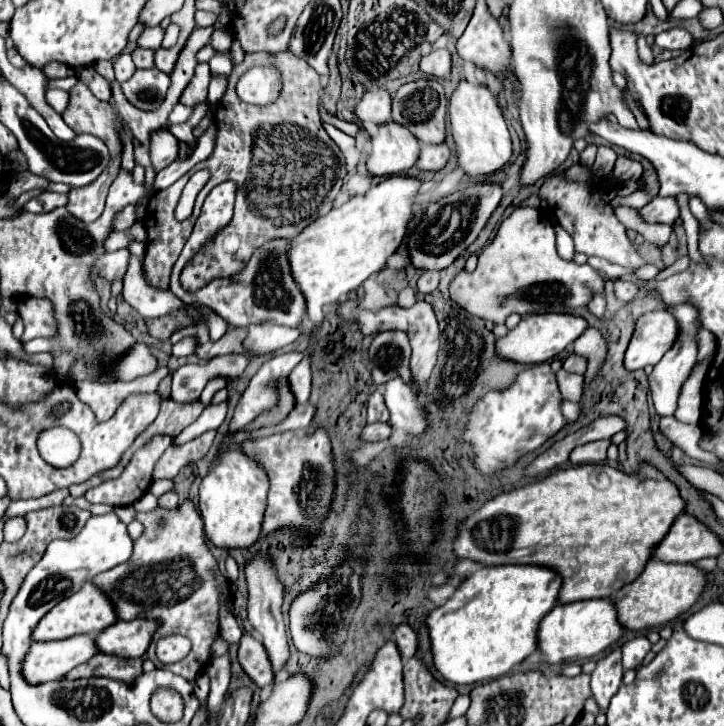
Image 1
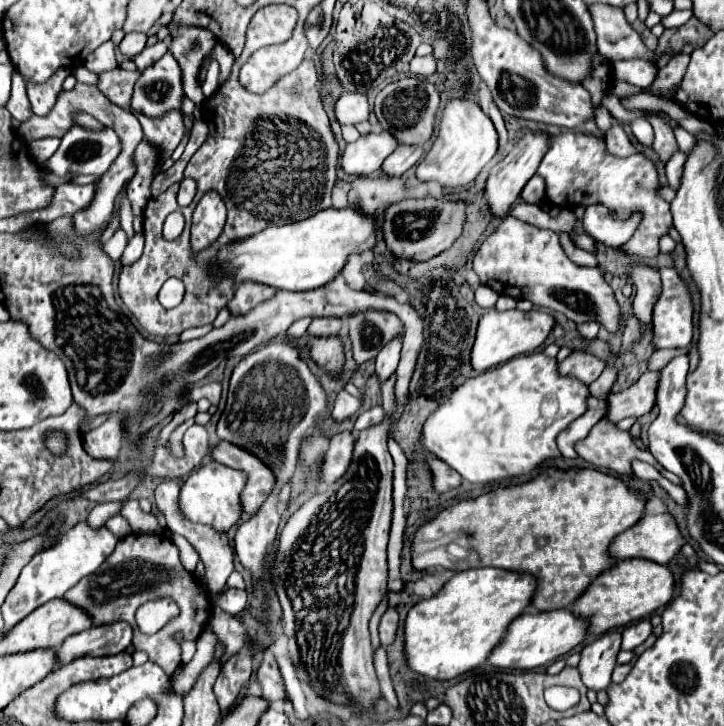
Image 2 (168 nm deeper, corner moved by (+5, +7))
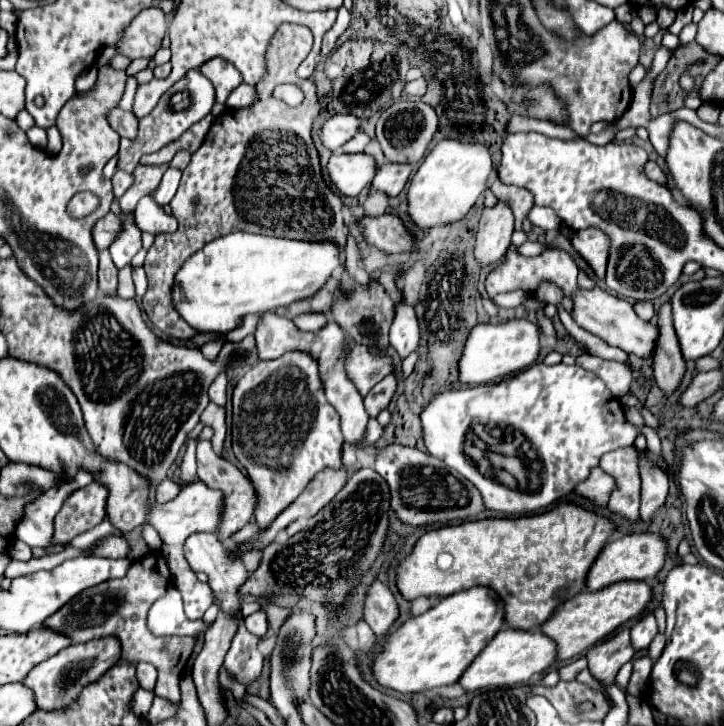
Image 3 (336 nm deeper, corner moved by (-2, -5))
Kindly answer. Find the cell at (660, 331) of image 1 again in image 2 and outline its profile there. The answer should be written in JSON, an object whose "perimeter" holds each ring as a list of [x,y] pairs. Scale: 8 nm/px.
{"perimeter":[[[675,268],[660,270],[663,280],[663,294],[659,296],[653,310],[653,344],[657,348],[687,348],[689,357],[689,373],[693,372],[699,363],[699,350],[693,344],[693,300],[687,282],[679,276]]]}

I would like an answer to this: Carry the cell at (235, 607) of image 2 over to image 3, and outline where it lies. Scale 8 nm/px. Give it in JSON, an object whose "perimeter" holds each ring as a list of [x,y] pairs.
{"perimeter":[[[260,610],[260,612],[254,612],[250,614],[248,618],[244,618],[244,626],[258,638],[262,638],[268,630],[268,622],[266,622],[266,614]]]}

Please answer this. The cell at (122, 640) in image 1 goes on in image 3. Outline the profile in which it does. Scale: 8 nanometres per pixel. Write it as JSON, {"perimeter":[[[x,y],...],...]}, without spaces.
{"perimeter":[[[114,636],[90,640],[90,642],[82,642],[82,644],[72,644],[64,650],[60,650],[56,656],[48,658],[46,662],[32,668],[30,676],[24,678],[24,684],[34,690],[38,708],[42,708],[42,710],[66,708],[70,702],[74,702],[80,696],[84,686],[96,682],[98,676],[102,676],[114,664],[118,664],[120,656],[122,656],[122,646],[118,644],[118,640]]]}

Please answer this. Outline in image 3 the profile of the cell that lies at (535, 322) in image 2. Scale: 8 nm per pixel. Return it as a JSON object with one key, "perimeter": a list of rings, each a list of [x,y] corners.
{"perimeter":[[[506,320],[506,322],[486,322],[486,324],[478,324],[472,328],[468,340],[466,340],[466,346],[464,346],[464,352],[462,352],[462,358],[460,358],[460,380],[464,384],[488,384],[488,382],[494,382],[498,378],[504,378],[508,374],[514,374],[514,372],[520,372],[524,368],[528,368],[540,354],[540,328],[538,324],[532,324],[528,320]]]}

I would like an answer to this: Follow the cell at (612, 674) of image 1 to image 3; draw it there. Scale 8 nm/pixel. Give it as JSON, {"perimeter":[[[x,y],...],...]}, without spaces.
{"perimeter":[[[624,628],[610,640],[590,648],[590,652],[586,654],[588,670],[600,682],[600,686],[606,688],[614,684],[620,666],[632,660],[632,656],[634,656],[634,648],[630,644],[630,630]]]}

